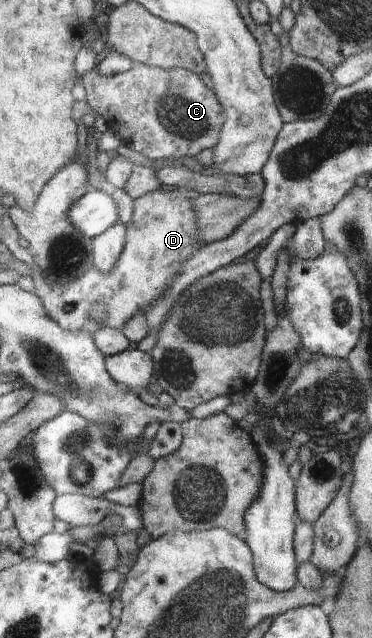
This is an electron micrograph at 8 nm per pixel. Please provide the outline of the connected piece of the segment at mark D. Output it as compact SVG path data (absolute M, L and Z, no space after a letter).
M160 188L155 192L143 195L134 201L134 216L132 222L125 226L125 248L115 263L114 269L109 274L100 273L95 266L86 270L80 278L76 278L68 285L55 285L50 287L44 283L41 273L36 270L31 275L35 291L42 302L49 317L60 324L63 329L72 331L74 334L79 331L86 331L90 336L94 335L101 327L102 323L97 323L90 317L91 307L101 305L107 311L106 326L121 329L122 326L139 310L144 312L147 308L165 292L172 278L177 276L183 263L192 257L202 246L196 241L195 213L190 199L184 198L178 188Z

